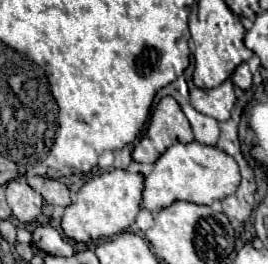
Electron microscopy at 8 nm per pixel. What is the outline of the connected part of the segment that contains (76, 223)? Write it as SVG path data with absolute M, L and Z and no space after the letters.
M111 170L99 174L93 180L85 182L77 192L77 200L65 208L61 218L61 228L71 240L83 244L87 244L89 238L97 242L99 238L117 236L133 224L141 208L141 192L143 192L141 174L129 174L125 170Z

